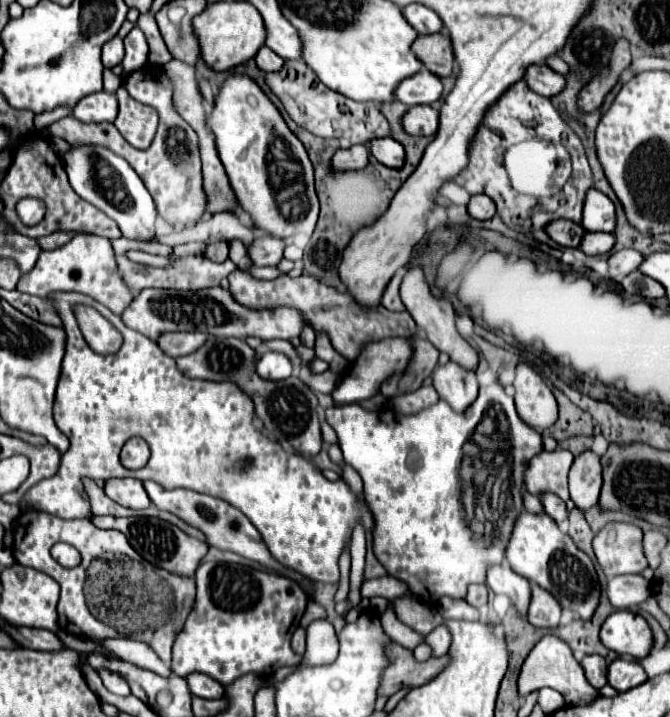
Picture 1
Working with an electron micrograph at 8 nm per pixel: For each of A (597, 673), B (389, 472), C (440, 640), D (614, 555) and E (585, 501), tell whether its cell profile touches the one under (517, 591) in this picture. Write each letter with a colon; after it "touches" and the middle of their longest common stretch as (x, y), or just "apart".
A: apart
B: touches (492, 564)
C: apart
D: apart
E: apart

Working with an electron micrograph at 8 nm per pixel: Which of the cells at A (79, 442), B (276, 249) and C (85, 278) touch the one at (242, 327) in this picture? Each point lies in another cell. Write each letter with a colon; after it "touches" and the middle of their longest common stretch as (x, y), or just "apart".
A: touches (136, 330)
B: apart
C: touches (127, 306)

